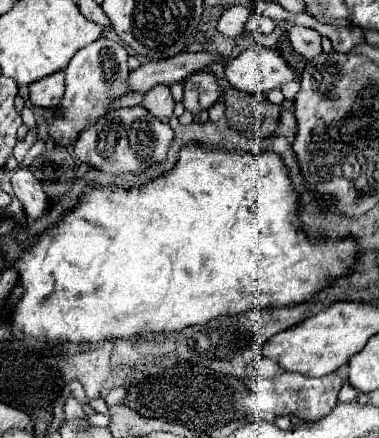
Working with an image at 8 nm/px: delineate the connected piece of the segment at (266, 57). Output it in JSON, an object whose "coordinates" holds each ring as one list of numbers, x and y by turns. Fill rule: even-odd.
{"coordinates":[[255,43,227,63,225,77,239,91,267,93,281,83,293,81,295,69,285,61,279,49,267,49]]}

